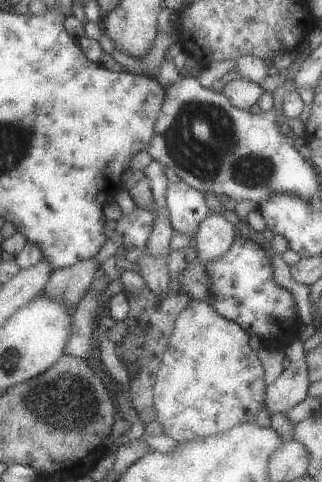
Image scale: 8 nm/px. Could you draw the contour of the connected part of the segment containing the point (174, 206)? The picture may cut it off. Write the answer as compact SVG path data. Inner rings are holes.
M182 181L166 187L165 201L172 228L180 234L194 236L199 224L210 213L204 193Z

